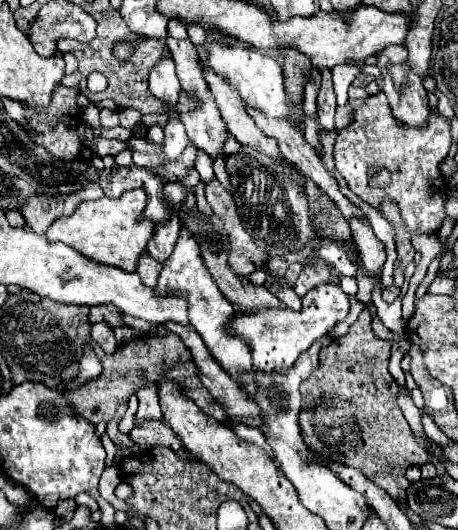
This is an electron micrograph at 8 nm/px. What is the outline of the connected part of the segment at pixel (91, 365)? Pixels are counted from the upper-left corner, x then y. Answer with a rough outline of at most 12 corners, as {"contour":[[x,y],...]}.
{"contour":[[85,348],[81,370],[69,388],[101,374],[95,352]]}

